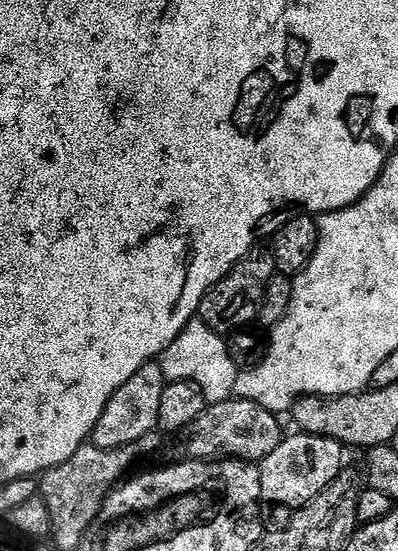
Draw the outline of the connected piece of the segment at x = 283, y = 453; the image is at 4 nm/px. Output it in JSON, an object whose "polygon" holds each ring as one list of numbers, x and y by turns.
{"polygon":[[301,432,283,437,281,444,260,463,260,488,263,499,274,506,301,508,308,505,313,498,331,489,334,481,339,481,344,469,342,453,342,443,331,438,317,438]]}

